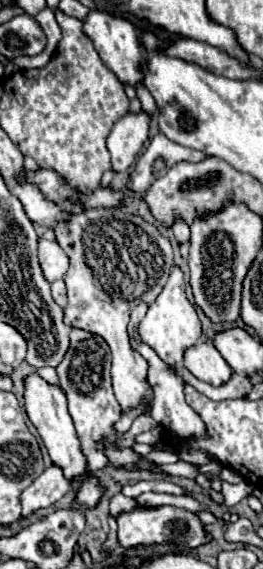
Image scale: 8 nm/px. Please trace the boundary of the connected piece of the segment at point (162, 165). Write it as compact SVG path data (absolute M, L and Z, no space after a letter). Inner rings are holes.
M156 134L150 142L150 146L146 148L146 152L142 154L142 158L138 160L136 168L130 172L130 180L128 180L128 190L132 190L134 194L144 196L146 190L150 188L150 184L164 176L168 172L168 168L172 168L176 162L180 160L188 160L188 162L198 162L206 158L204 152L198 150L190 150L186 146L180 146L172 140L168 140L164 134Z

